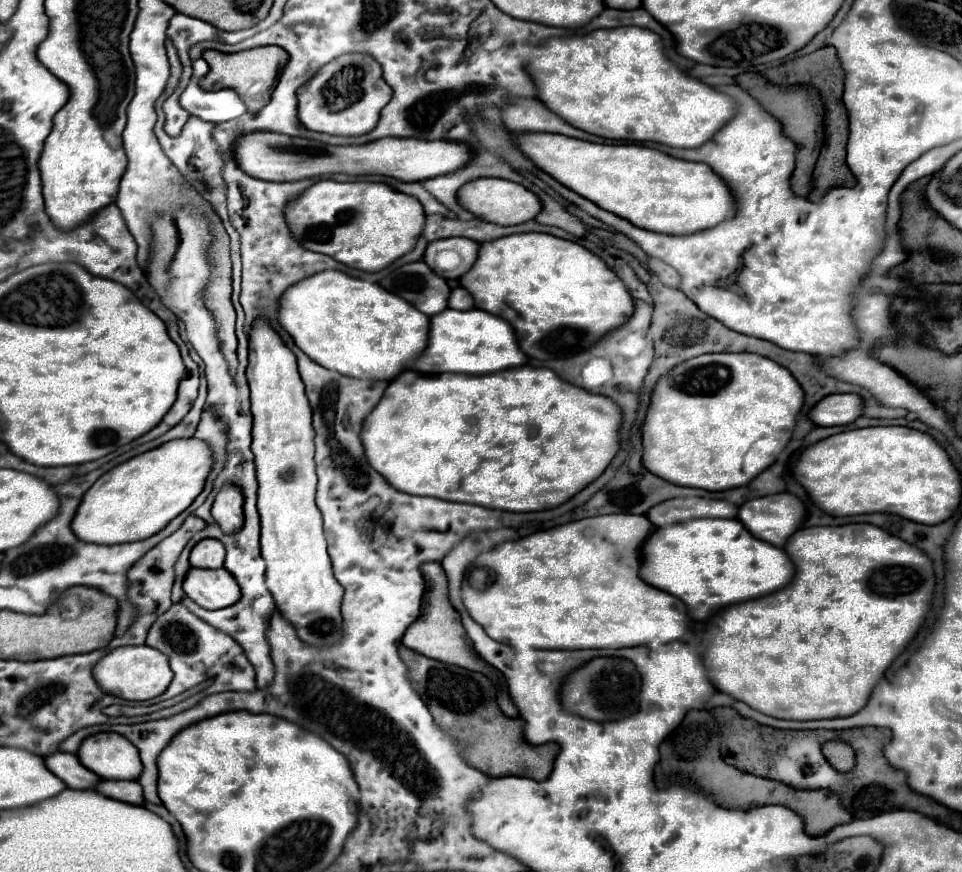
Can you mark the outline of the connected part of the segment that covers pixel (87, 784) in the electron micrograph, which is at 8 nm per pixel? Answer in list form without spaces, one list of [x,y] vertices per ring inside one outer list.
[[[54,753],[50,757],[44,759],[46,761],[46,767],[56,775],[60,777],[66,787],[70,789],[94,789],[96,783],[100,781],[100,777],[92,771],[88,771],[84,765],[80,765],[78,757],[72,755],[72,753]]]

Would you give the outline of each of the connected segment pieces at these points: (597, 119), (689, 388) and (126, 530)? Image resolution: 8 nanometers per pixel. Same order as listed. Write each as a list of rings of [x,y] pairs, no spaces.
[[[616,27],[598,29],[582,37],[558,37],[540,43],[526,65],[526,71],[536,83],[538,99],[556,111],[564,121],[598,137],[618,141],[652,141],[668,147],[696,149],[708,143],[724,123],[736,115],[736,101],[702,83],[700,79],[684,73],[664,53],[662,37],[650,29],[640,27]]]
[[[710,353],[710,355],[700,355],[694,359],[688,359],[680,365],[676,365],[668,375],[664,375],[658,385],[656,385],[656,401],[654,401],[654,393],[652,393],[652,403],[648,409],[648,417],[642,429],[642,441],[644,441],[644,465],[648,471],[660,475],[662,479],[676,483],[676,485],[684,485],[684,487],[700,487],[706,491],[726,491],[726,489],[736,489],[736,487],[744,487],[748,485],[756,475],[760,475],[762,471],[766,471],[770,465],[776,463],[778,455],[782,453],[782,449],[790,443],[792,433],[796,429],[798,423],[798,415],[804,407],[804,391],[802,387],[796,383],[796,379],[792,377],[792,373],[786,367],[780,367],[778,363],[774,363],[772,359],[764,359],[760,355],[752,355],[752,353]]]
[[[196,437],[172,439],[104,473],[86,491],[72,519],[72,527],[86,543],[116,545],[146,539],[164,529],[176,515],[194,503],[212,467],[214,453],[206,441]]]

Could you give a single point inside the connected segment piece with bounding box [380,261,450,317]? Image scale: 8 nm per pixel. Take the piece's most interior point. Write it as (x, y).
(415, 282)

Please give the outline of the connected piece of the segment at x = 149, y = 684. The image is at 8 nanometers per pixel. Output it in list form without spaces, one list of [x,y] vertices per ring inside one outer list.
[[[138,645],[138,647],[120,647],[116,651],[110,651],[108,657],[104,657],[98,665],[96,665],[96,681],[100,683],[100,687],[104,687],[104,691],[122,697],[126,701],[130,699],[152,699],[158,697],[166,691],[166,687],[170,685],[174,673],[168,665],[168,657],[160,651],[156,651],[154,647],[148,645]]]

